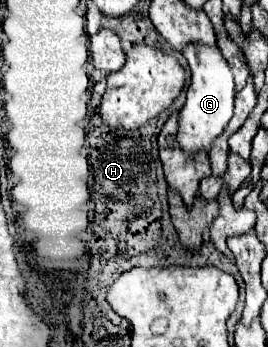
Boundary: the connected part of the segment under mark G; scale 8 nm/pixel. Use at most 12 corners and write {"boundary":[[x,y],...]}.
{"boundary":[[183,47],[191,69],[177,141],[211,147],[233,117],[233,73],[219,47]]}

